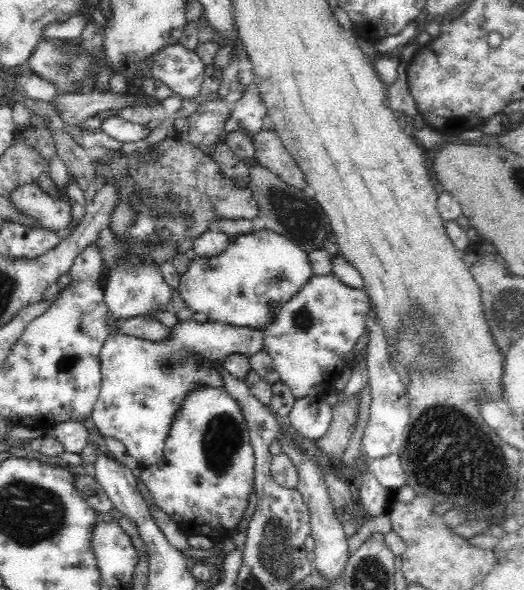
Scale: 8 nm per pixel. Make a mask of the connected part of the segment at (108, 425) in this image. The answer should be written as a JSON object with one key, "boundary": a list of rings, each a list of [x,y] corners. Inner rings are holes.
{"boundary":[[[179,322],[172,329],[172,340],[153,343],[125,334],[113,334],[101,348],[102,382],[100,394],[92,411],[92,419],[99,433],[125,444],[128,454],[142,468],[157,463],[164,454],[164,443],[177,407],[185,393],[195,385],[207,383],[224,387],[219,374],[211,368],[199,366],[191,353],[204,357],[210,365],[222,365],[227,355],[256,354],[265,347],[262,330],[235,327],[219,322]]]}

